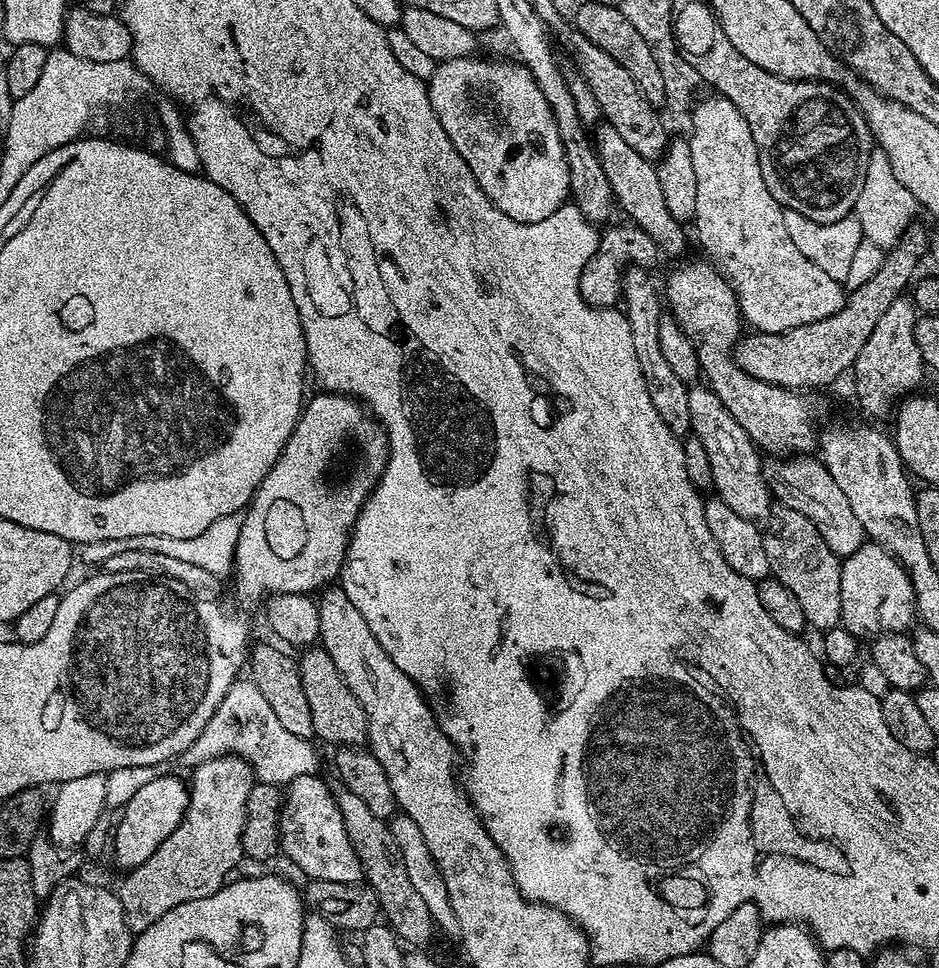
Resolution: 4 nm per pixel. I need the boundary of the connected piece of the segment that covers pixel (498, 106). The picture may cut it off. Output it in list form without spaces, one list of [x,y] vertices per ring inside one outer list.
[[[465,58],[439,61],[432,77],[427,80],[428,97],[442,122],[442,130],[454,142],[454,150],[462,154],[466,166],[474,174],[478,186],[514,222],[542,222],[554,214],[569,199],[569,170],[566,154],[558,138],[554,114],[530,70],[519,62],[508,60],[476,60]]]

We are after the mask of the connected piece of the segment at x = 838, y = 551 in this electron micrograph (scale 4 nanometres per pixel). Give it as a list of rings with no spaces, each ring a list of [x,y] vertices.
[[[796,454],[791,458],[768,458],[763,461],[764,479],[775,499],[790,510],[798,510],[822,534],[826,546],[834,550],[834,554],[841,558],[854,554],[866,537],[858,518],[854,518],[854,510],[842,494],[838,482],[834,482],[830,472],[823,462],[812,454]]]

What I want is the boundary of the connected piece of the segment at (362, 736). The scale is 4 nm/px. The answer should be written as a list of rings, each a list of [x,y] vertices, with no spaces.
[[[312,646],[301,651],[298,656],[298,667],[302,678],[302,691],[306,693],[306,702],[310,706],[312,731],[321,736],[328,744],[335,746],[360,746],[367,741],[368,723],[366,710],[350,694],[350,690],[342,682],[342,674],[338,674],[338,666],[334,666],[334,658],[326,654],[322,646]]]

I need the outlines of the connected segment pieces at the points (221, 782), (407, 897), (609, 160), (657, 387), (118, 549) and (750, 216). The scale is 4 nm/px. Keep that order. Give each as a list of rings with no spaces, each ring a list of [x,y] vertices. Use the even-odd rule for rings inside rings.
[[[227,755],[215,756],[195,765],[191,769],[192,780],[188,789],[188,809],[180,825],[153,851],[146,862],[137,868],[131,869],[128,876],[118,887],[118,895],[122,902],[124,917],[128,928],[133,934],[146,930],[146,926],[154,926],[162,914],[174,910],[174,906],[182,906],[182,902],[194,902],[198,898],[210,898],[233,875],[236,863],[244,856],[244,847],[240,839],[246,818],[246,802],[254,783],[252,768],[241,756]]]
[[[338,778],[328,780],[328,789],[336,799],[338,810],[342,810],[346,834],[350,834],[354,854],[358,854],[358,862],[362,862],[364,880],[378,898],[383,919],[409,949],[427,949],[427,944],[432,940],[432,932],[434,933],[430,910],[426,910],[426,902],[414,891],[414,886],[410,883],[391,827],[381,817],[374,815],[366,806],[366,802],[362,802],[362,798],[358,798],[358,794],[351,792]]]
[[[604,122],[592,134],[592,140],[603,173],[606,174],[615,203],[624,210],[633,223],[646,232],[656,244],[657,251],[664,257],[682,251],[686,246],[686,236],[683,225],[673,218],[666,207],[666,200],[662,195],[656,167],[653,161],[637,154],[621,137],[615,127]],[[596,131],[596,132],[595,132]]]
[[[628,266],[623,271],[621,282],[622,311],[630,322],[630,338],[634,342],[634,354],[638,358],[638,366],[642,366],[642,374],[646,378],[646,390],[650,390],[650,402],[654,402],[654,410],[658,410],[658,418],[666,424],[678,438],[689,435],[692,423],[688,413],[689,385],[677,378],[674,370],[662,355],[662,346],[658,346],[658,322],[662,315],[662,296],[654,285],[648,281],[648,272],[643,267]]]
[[[223,516],[214,522],[214,526],[206,526],[202,534],[195,538],[166,538],[158,534],[146,534],[134,538],[118,538],[117,540],[103,540],[102,542],[86,542],[79,545],[78,560],[84,564],[96,564],[103,566],[106,558],[114,554],[122,554],[124,550],[154,550],[158,554],[166,554],[170,558],[179,558],[181,562],[190,562],[193,566],[202,566],[202,570],[210,570],[217,578],[233,571],[236,562],[236,547],[238,546],[238,534],[240,533],[241,517]]]
[[[708,94],[700,105],[692,111],[692,132],[687,137],[690,158],[694,158],[694,179],[698,181],[696,199],[696,236],[704,247],[703,255],[722,273],[725,280],[736,292],[736,303],[745,321],[752,323],[757,332],[785,332],[794,326],[806,326],[834,314],[843,306],[846,292],[841,281],[830,278],[823,270],[818,270],[806,254],[798,251],[798,246],[790,242],[786,222],[782,222],[784,209],[770,194],[762,178],[762,166],[758,162],[758,150],[750,134],[750,126],[742,114],[726,97]]]

